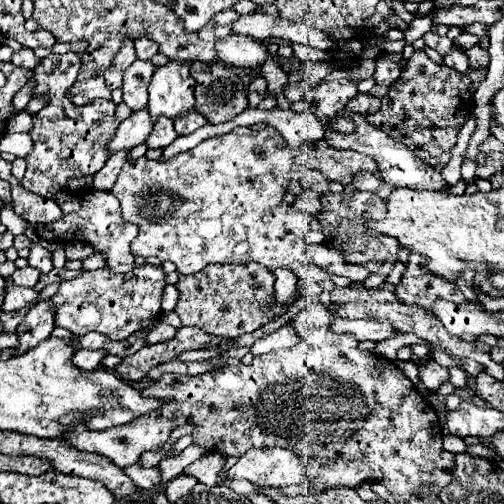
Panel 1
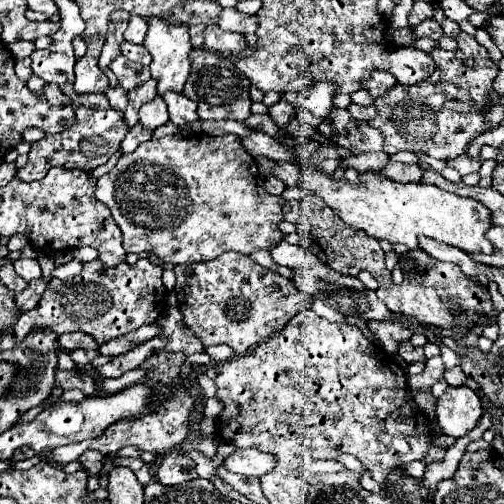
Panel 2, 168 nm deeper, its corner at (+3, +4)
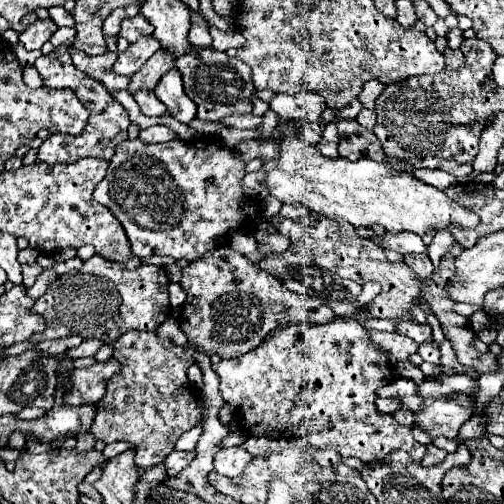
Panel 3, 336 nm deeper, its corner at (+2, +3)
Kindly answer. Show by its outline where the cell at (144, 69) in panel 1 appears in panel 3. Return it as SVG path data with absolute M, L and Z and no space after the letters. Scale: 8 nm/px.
M149 35L149 37L141 37L135 43L129 45L127 51L117 55L117 61L113 65L113 73L117 75L125 75L131 77L133 73L137 73L137 69L141 69L141 65L159 49L159 43Z

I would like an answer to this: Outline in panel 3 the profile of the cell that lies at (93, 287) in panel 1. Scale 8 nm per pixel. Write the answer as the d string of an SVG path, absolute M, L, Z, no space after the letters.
M95 255L85 261L79 271L57 277L45 295L35 301L33 313L45 317L45 331L33 335L29 341L39 343L43 339L57 339L79 335L83 339L99 339L101 343L113 343L127 331L153 331L171 311L167 293L167 273L159 265L141 265L139 269L125 269L121 263L113 263Z

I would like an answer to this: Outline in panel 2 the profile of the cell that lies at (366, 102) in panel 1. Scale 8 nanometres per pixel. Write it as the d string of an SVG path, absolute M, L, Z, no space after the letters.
M350 104L348 106L348 112L352 114L352 118L356 118L356 120L364 120L364 122L368 122L368 120L372 120L374 116L376 116L376 108L370 104L370 106L358 106L358 104Z

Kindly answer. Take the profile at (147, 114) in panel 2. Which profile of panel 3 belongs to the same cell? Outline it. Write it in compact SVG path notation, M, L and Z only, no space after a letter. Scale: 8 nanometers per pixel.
M139 91L139 93L133 95L133 97L135 97L135 101L139 103L139 107L141 107L141 111L143 111L145 115L159 117L159 115L165 115L165 113L167 113L165 105L155 97L153 91Z

